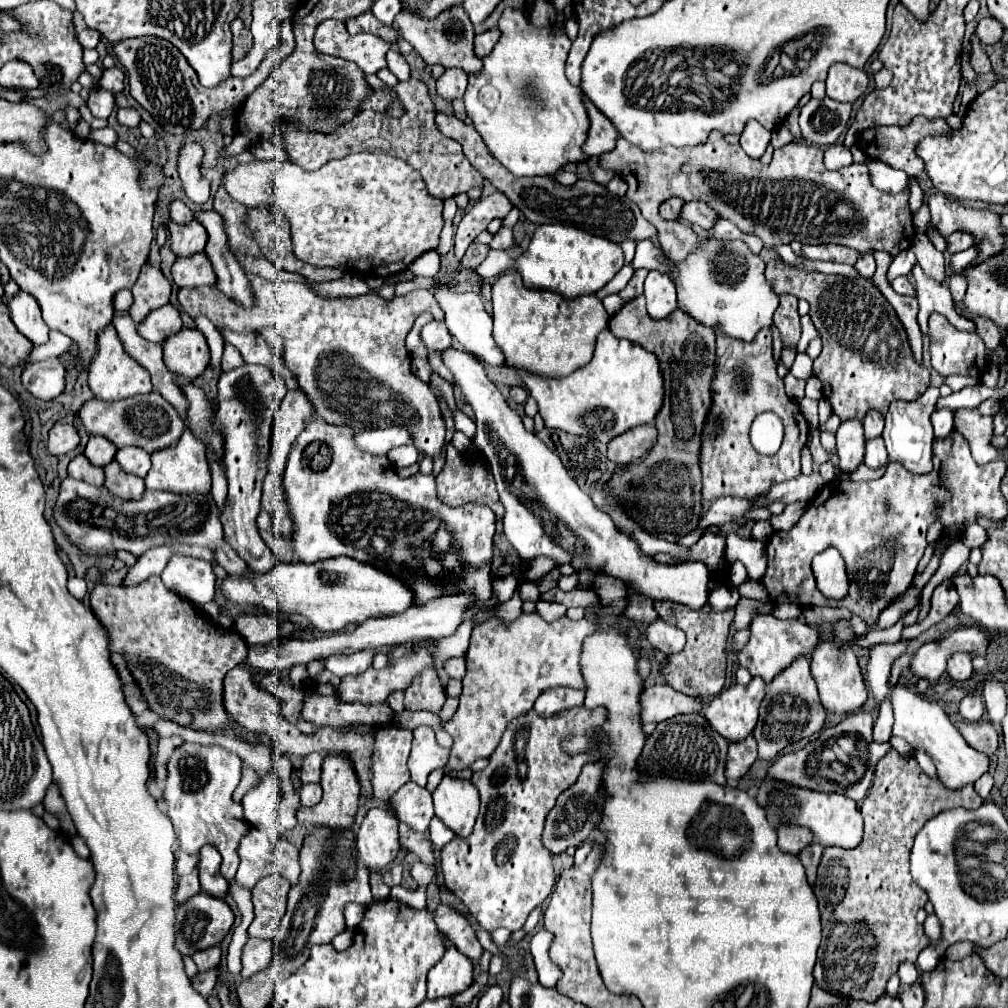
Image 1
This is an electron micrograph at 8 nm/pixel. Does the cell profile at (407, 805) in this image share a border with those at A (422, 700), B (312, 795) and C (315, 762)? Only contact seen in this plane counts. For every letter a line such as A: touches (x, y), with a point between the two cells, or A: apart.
A: apart
B: apart
C: apart

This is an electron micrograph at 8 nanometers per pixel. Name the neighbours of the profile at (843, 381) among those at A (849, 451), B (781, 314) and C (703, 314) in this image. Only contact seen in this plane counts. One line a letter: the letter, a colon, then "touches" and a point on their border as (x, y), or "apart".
A: touches (852, 419)
B: touches (790, 294)
C: touches (769, 282)

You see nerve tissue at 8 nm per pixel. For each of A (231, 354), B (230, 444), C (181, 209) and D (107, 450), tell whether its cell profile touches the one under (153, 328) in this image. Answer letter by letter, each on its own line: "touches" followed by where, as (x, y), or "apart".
A: apart
B: apart
C: apart
D: apart

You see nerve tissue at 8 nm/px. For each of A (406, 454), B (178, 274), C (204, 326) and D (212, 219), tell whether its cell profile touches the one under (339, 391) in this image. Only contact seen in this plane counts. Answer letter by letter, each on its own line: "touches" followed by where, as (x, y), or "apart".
A: touches (415, 447)
B: touches (197, 286)
C: touches (209, 321)
D: touches (234, 299)

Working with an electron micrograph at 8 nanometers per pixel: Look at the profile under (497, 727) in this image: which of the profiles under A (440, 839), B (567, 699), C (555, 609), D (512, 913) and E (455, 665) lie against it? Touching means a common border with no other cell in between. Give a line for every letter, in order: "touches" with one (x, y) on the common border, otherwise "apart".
A: apart
B: touches (554, 687)
C: touches (546, 619)
D: touches (507, 728)
E: touches (465, 667)

